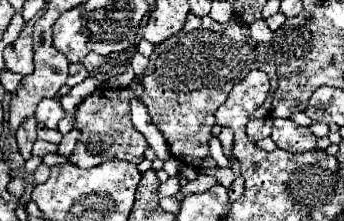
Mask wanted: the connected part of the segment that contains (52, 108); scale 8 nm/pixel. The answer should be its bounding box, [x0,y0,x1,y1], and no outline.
[34,98,64,128]

